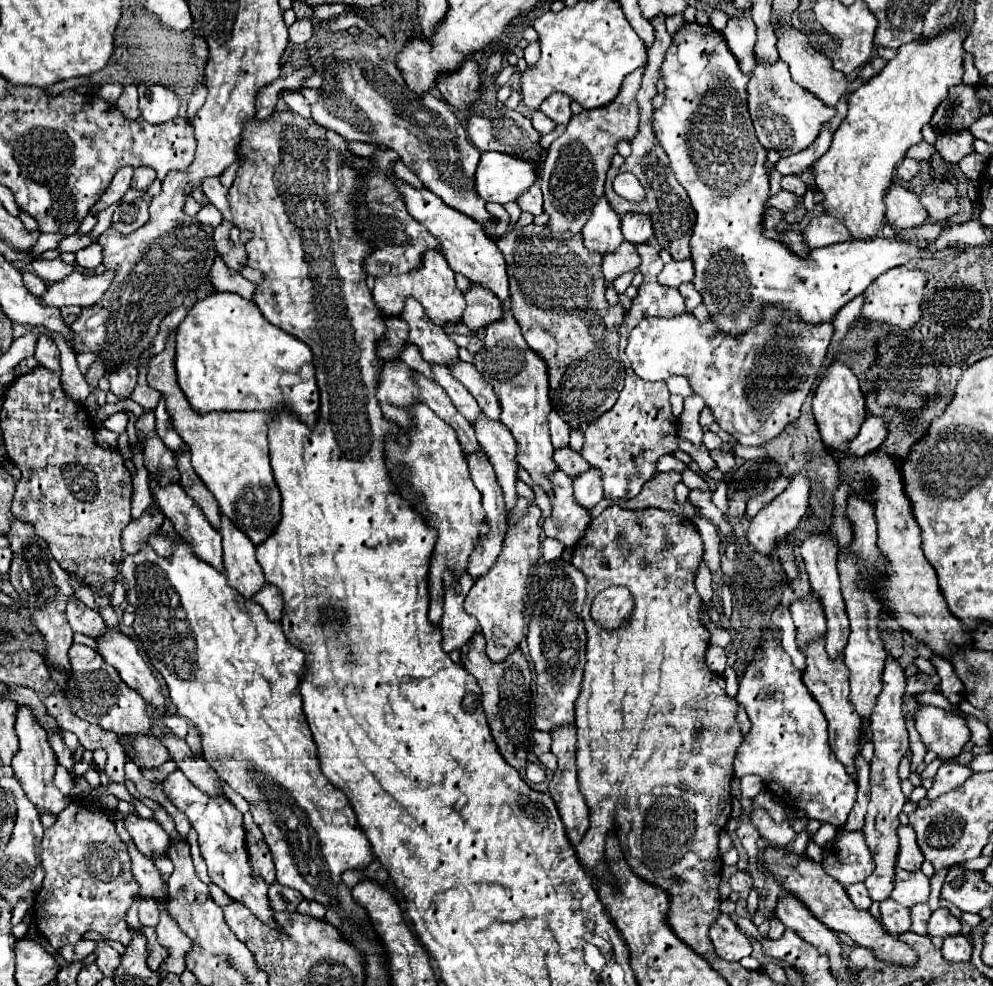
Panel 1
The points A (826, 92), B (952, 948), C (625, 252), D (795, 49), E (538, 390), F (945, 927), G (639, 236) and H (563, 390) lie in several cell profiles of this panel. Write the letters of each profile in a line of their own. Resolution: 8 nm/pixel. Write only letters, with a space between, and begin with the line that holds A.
A D
B
C
E
F
G
H

